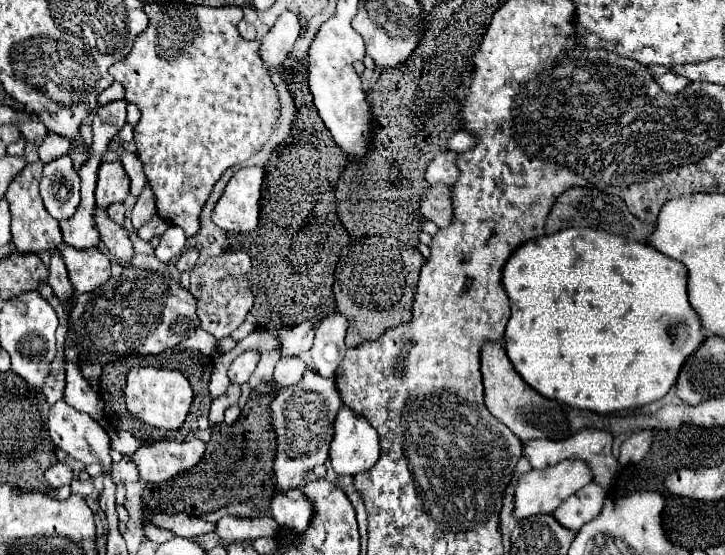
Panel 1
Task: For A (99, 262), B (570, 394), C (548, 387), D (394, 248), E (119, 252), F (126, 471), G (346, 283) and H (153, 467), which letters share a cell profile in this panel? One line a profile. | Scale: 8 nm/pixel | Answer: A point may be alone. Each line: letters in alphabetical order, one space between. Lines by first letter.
A
B C
D G
E
F
H

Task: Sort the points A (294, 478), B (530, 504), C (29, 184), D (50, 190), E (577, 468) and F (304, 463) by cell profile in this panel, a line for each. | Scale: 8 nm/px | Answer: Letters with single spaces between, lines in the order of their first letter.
A F
B E
C
D

